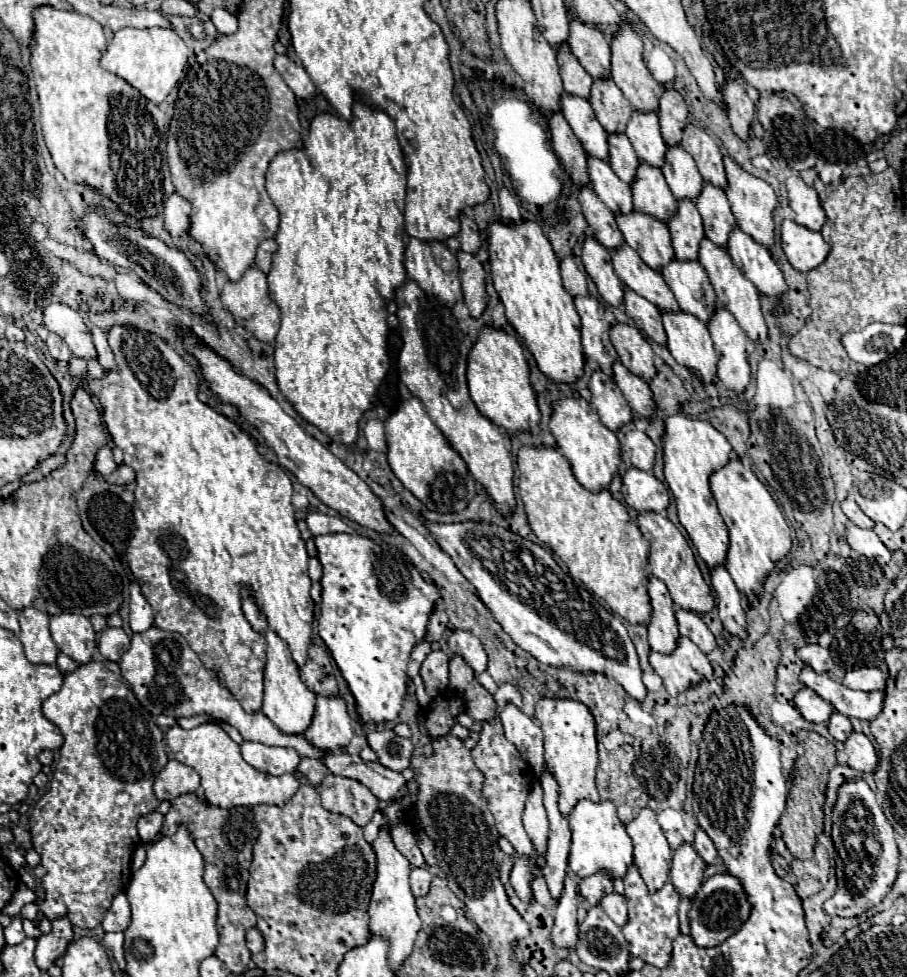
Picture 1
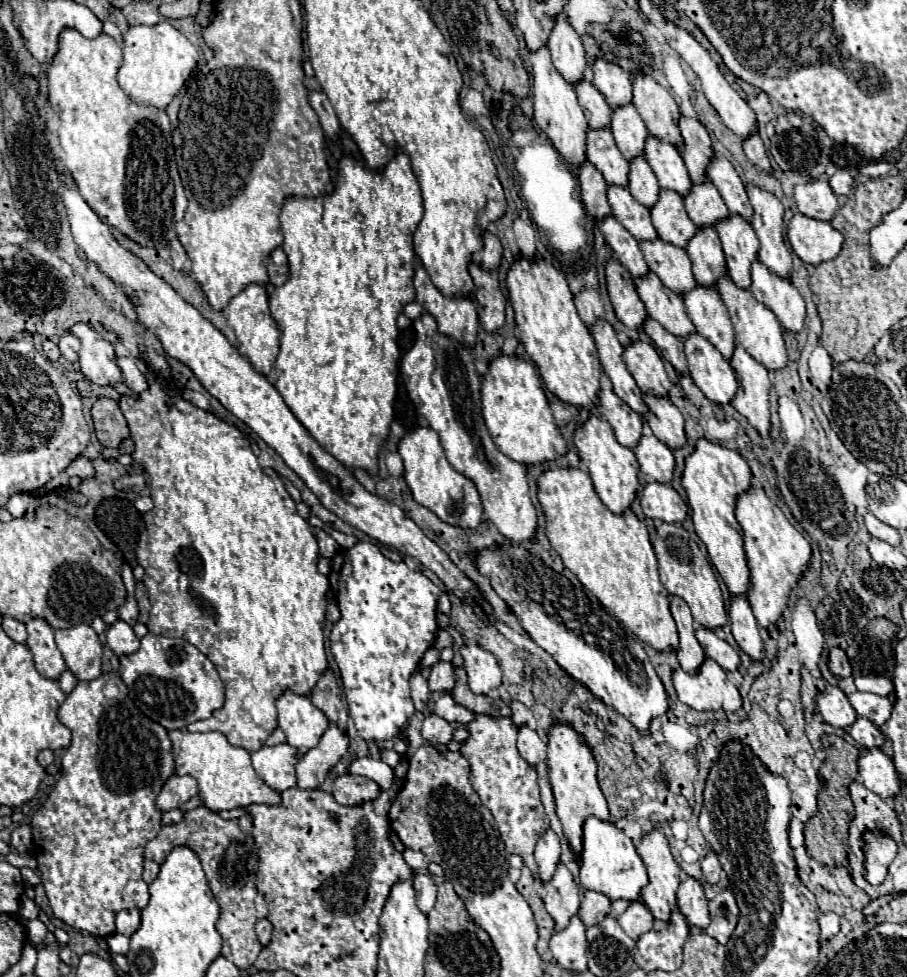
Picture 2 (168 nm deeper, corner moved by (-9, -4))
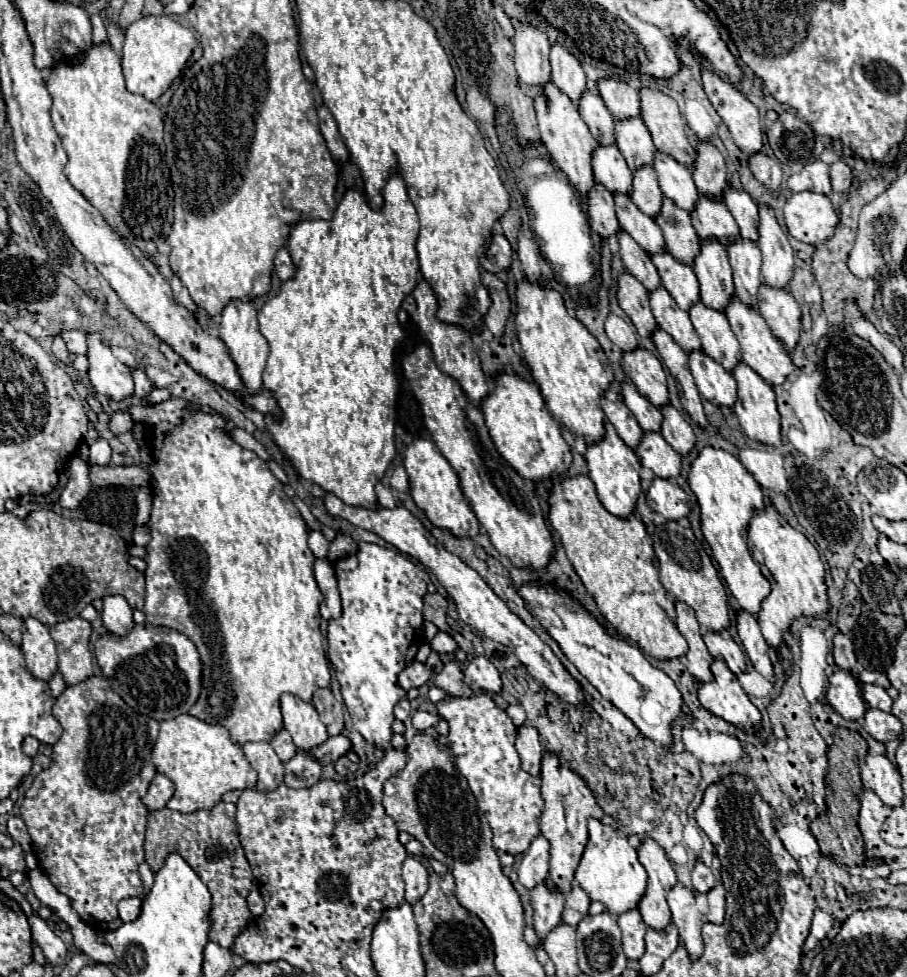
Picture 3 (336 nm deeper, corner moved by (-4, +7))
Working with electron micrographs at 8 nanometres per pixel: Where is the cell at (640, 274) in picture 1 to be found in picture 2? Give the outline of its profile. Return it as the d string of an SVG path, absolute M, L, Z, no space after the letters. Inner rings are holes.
M654 272L634 278L634 286L646 306L648 316L656 318L666 330L672 330L672 334L680 338L684 338L684 334L692 334L694 326L686 316L682 298L670 288L666 288Z

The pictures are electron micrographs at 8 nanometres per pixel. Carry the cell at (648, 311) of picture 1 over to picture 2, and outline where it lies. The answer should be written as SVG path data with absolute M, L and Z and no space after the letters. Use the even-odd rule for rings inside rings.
M646 318L644 320L644 332L650 336L650 340L654 342L654 346L660 350L660 354L680 372L688 372L686 370L686 358L684 358L684 346L682 340L674 334L670 334L668 330L664 330L654 318Z

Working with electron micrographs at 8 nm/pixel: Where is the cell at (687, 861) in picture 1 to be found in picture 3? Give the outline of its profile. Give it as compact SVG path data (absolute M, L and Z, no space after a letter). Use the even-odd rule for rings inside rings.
M677 883L671 889L671 895L667 895L667 903L671 909L673 923L679 929L681 945L687 949L687 953L693 961L699 959L703 953L701 927L705 923L705 917L699 913L693 893L687 891L681 883Z

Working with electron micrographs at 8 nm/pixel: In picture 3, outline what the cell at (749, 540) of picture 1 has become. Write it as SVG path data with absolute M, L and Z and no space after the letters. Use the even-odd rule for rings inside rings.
M773 505L755 513L749 525L749 551L771 583L771 593L759 611L759 627L765 641L773 649L779 649L785 633L797 617L821 619L829 613L831 605L825 585L825 567L813 543L803 533L795 531Z

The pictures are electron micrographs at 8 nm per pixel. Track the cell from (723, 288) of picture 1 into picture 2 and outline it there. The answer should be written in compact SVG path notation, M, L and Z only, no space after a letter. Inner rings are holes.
M728 274L720 276L716 286L718 286L720 296L722 296L722 300L730 312L730 320L734 324L736 338L748 350L748 354L752 358L756 358L760 364L768 366L768 370L784 368L788 358L786 358L786 348L784 348L784 340L782 340L782 326L780 326L778 318L772 314L772 310L766 308L762 302L758 302L750 290L738 288Z

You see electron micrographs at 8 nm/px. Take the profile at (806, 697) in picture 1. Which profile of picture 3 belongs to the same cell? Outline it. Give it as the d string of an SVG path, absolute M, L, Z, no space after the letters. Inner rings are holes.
M837 669L829 677L827 703L843 719L855 719L855 721L859 721L867 713L867 703L863 699L861 681L857 677L853 677L851 673L843 671L843 669Z

